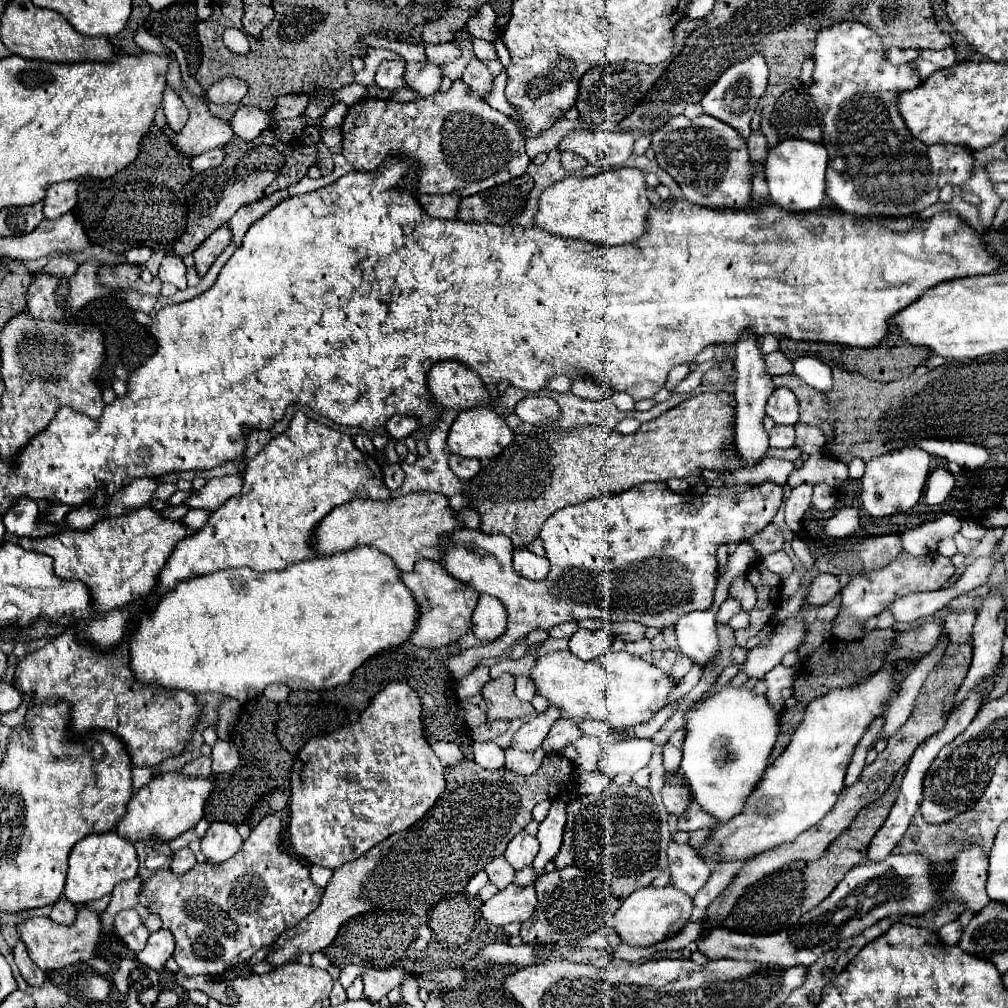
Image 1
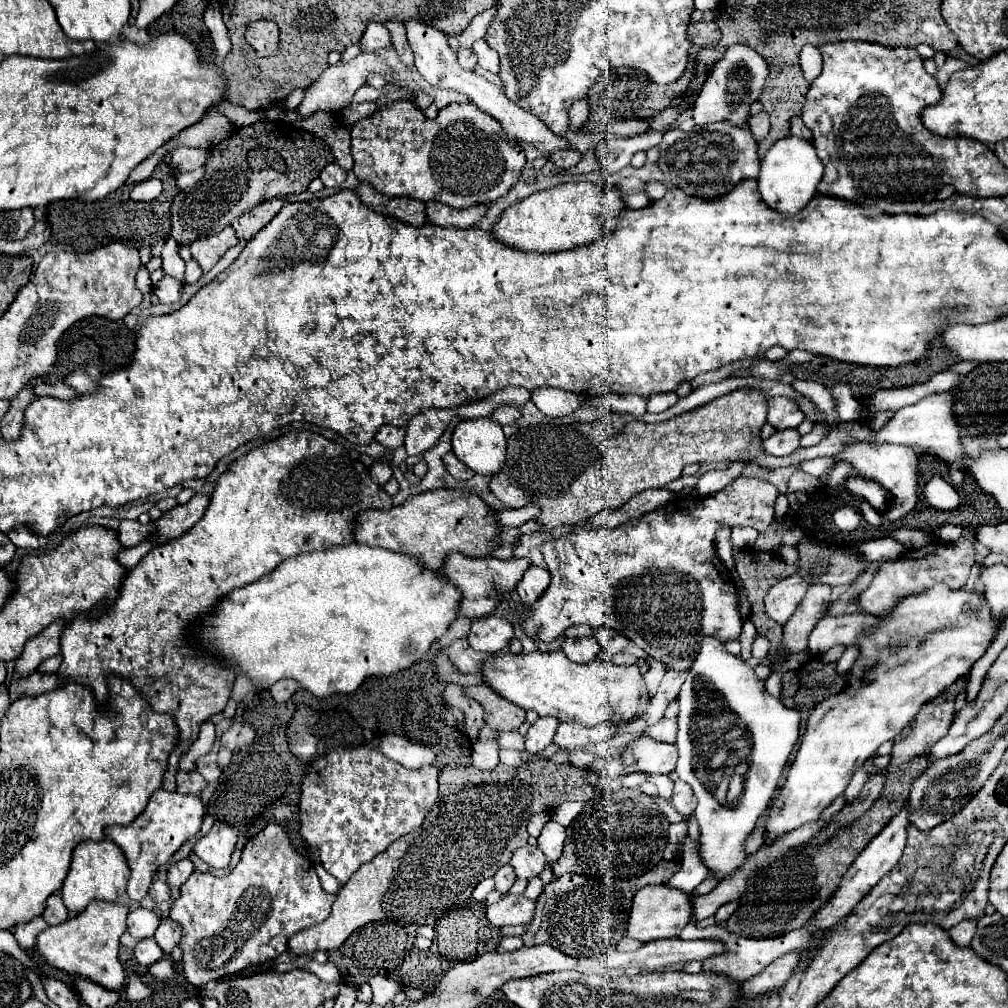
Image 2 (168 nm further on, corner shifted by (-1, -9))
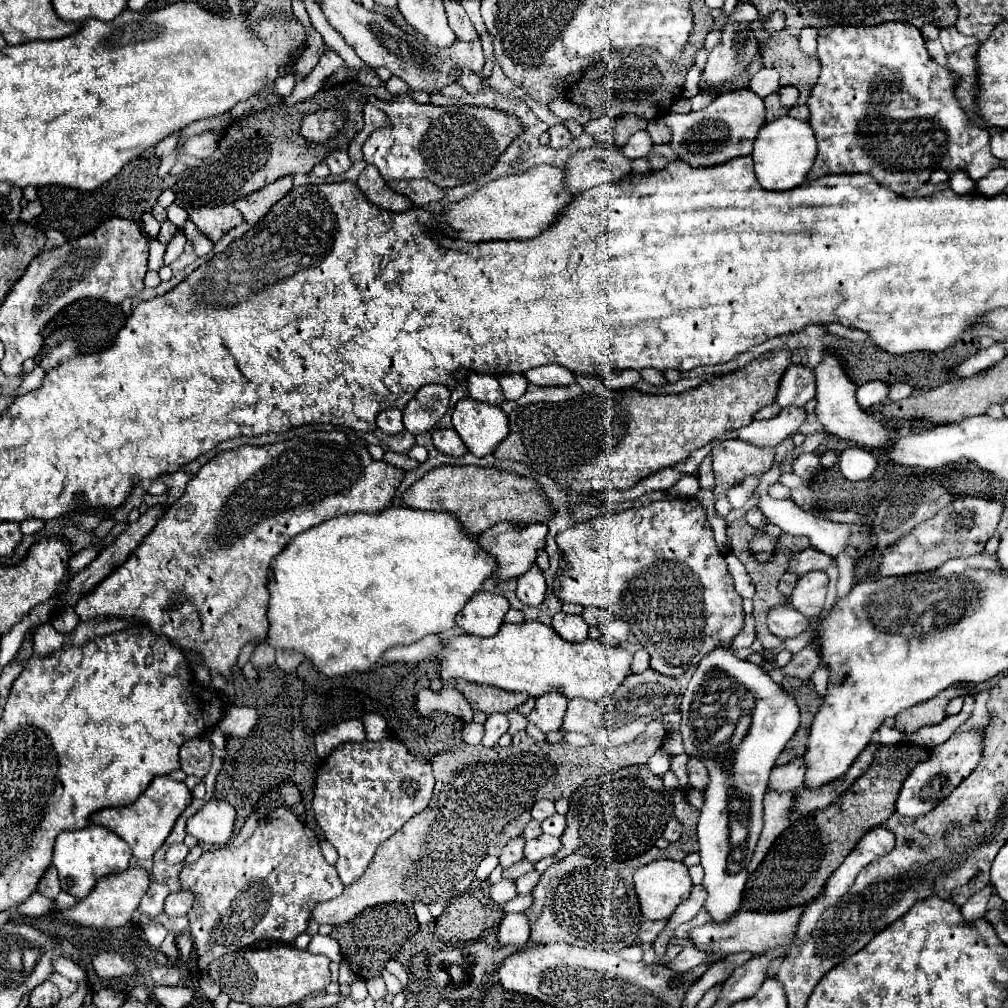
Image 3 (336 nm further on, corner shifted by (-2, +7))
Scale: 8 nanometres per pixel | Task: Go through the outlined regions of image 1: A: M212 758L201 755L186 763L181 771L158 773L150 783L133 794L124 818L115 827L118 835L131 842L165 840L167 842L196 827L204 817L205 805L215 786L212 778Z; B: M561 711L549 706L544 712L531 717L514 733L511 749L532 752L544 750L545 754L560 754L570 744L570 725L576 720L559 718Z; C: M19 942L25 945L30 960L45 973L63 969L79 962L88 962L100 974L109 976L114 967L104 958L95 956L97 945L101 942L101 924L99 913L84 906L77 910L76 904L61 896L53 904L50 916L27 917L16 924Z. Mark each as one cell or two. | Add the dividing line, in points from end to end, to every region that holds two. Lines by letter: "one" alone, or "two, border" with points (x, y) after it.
A: two, border (179, 771), (190, 775), (210, 776)
B: two, border (559, 718), (545, 735), (540, 746), (541, 748)
C: two, border (77, 910), (74, 922), (71, 924), (60, 924), (49, 918)

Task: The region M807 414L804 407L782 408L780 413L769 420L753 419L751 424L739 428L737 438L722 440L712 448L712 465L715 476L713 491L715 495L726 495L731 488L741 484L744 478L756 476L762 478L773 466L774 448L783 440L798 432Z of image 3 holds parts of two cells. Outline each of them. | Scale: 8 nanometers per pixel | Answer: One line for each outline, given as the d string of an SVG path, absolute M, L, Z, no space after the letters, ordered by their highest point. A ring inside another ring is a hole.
M804 407L782 408L769 420L753 419L748 426L739 428L737 440L757 448L774 449L783 440L795 435L806 417Z
M734 438L718 442L711 451L715 476L715 495L726 495L731 488L741 484L744 478L762 478L773 466L774 449L753 447L752 444Z

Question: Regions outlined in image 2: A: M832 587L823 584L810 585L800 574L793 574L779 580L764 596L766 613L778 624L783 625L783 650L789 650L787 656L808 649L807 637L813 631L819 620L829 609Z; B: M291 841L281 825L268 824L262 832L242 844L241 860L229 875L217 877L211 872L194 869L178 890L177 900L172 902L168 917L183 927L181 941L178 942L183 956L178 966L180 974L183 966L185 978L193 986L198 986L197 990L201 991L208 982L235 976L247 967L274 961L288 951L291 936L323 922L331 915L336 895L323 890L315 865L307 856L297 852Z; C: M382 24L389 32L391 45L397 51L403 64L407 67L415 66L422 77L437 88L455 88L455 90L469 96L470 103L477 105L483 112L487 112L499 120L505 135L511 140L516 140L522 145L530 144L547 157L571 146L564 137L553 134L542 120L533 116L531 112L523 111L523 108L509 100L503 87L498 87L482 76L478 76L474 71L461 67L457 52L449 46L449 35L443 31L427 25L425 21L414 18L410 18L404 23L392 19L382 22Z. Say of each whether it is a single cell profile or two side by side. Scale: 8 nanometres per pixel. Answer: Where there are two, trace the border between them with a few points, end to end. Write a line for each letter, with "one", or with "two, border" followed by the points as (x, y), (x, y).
A: two, border (810, 585), (794, 609), (794, 612), (783, 625)
B: one
C: two, border (404, 23), (405, 36), (413, 55), (414, 65)

